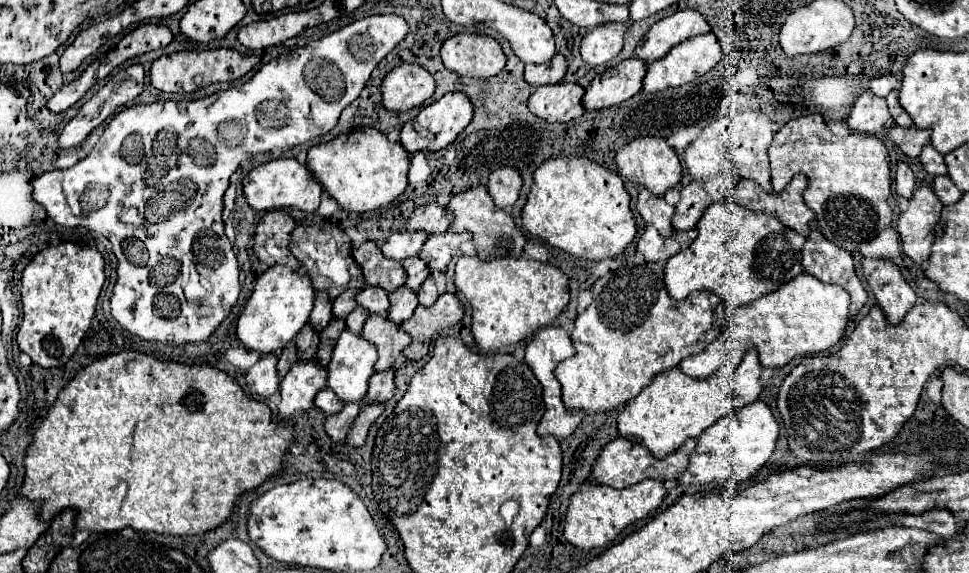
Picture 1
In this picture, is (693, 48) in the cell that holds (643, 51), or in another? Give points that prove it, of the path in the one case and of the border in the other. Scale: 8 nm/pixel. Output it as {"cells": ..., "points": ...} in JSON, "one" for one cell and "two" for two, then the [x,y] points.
{"cells":"two","points":[[648,65],[655,62],[655,60],[664,58],[669,53],[669,50],[677,46],[677,44],[681,44],[681,42],[697,34],[707,34]]}

